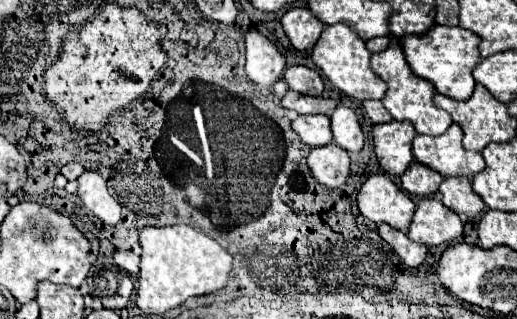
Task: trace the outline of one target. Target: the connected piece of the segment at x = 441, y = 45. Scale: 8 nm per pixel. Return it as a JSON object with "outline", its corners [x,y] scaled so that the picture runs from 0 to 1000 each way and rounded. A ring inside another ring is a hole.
{"outline":[[[843,75],[836,94],[820,100],[816,113],[778,119],[778,157],[797,226],[836,257],[851,295],[878,313],[905,313],[917,288],[921,257],[913,245],[913,219],[932,188],[925,138],[928,138],[925,107],[897,94],[890,82],[851,82],[851,75]]]}

